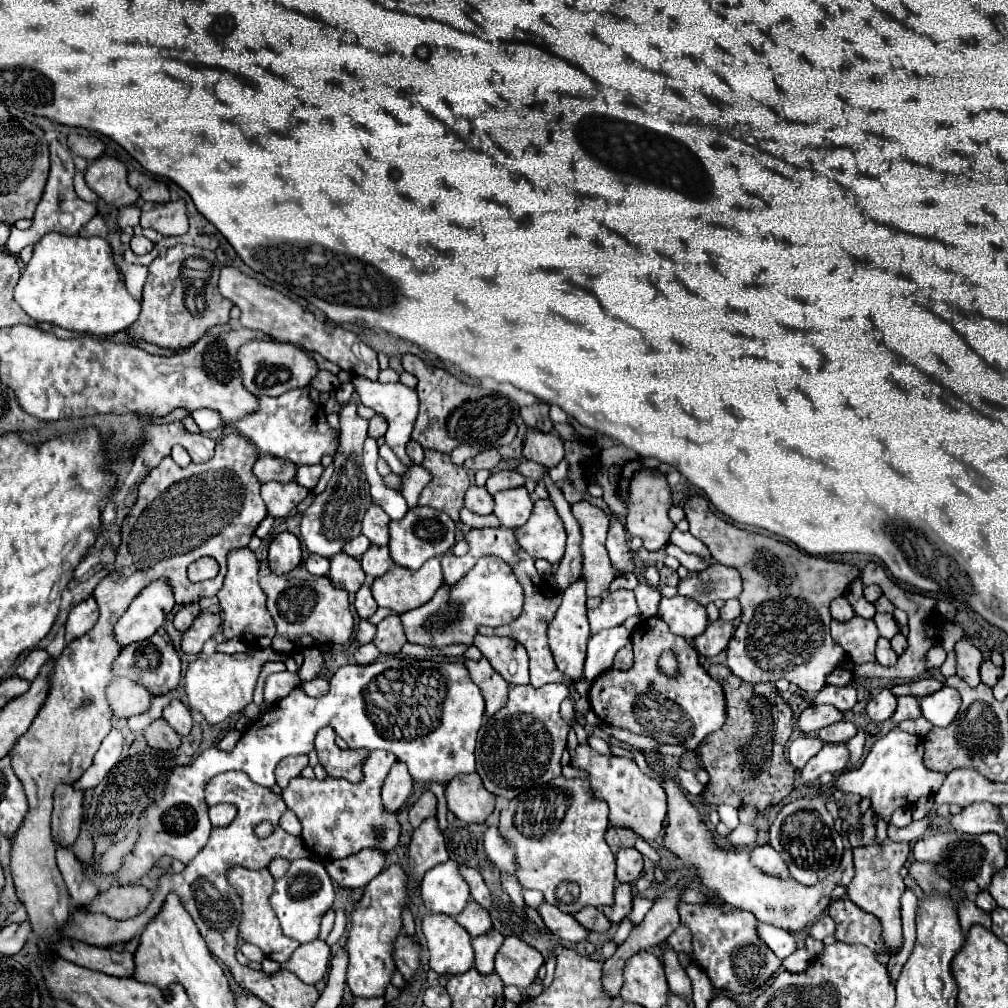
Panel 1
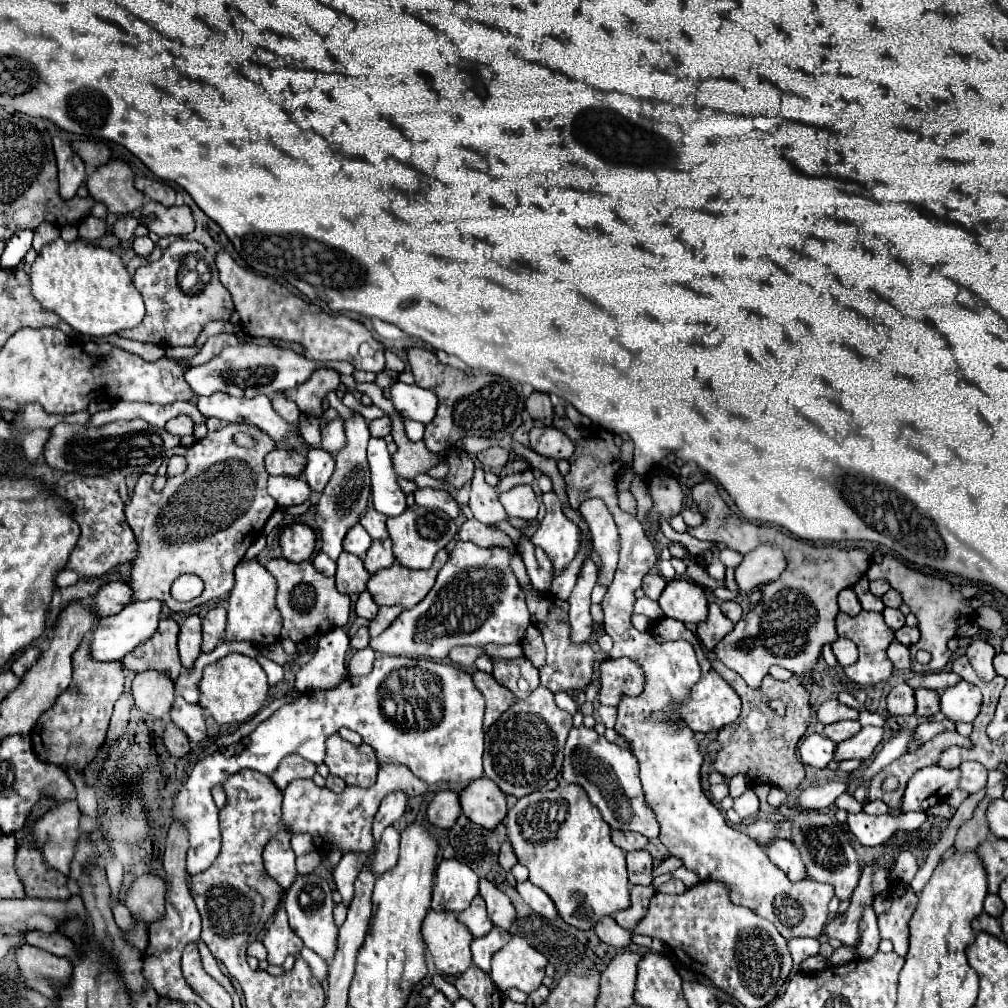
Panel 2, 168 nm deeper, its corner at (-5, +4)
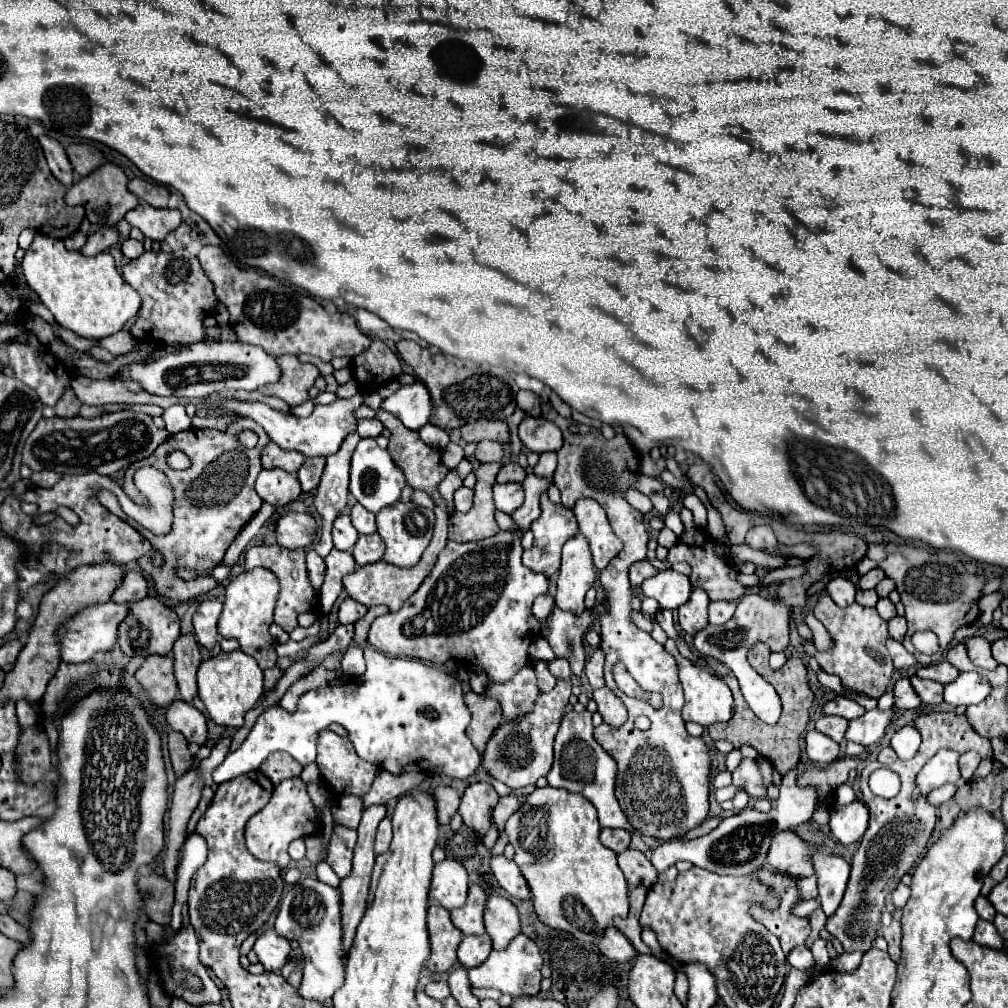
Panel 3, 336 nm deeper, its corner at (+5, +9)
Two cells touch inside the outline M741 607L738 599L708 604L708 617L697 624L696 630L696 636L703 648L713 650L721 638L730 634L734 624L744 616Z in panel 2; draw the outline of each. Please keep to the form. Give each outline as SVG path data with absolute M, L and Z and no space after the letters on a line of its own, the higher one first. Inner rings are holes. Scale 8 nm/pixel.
M738 599L733 601L721 601L718 604L723 615L725 615L725 617L731 620L734 624L737 624L737 622L742 619L742 616L744 616L744 611L741 608L742 606L740 603L738 603Z
M718 603L708 604L708 617L705 621L697 624L696 636L703 648L713 650L719 640L730 634L734 623L727 619L721 611Z

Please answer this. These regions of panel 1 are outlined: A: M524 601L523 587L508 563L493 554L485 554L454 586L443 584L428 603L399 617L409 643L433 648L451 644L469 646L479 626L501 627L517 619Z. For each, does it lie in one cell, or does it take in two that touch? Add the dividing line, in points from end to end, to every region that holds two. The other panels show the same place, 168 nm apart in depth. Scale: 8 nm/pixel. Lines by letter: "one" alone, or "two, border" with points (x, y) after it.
A: one

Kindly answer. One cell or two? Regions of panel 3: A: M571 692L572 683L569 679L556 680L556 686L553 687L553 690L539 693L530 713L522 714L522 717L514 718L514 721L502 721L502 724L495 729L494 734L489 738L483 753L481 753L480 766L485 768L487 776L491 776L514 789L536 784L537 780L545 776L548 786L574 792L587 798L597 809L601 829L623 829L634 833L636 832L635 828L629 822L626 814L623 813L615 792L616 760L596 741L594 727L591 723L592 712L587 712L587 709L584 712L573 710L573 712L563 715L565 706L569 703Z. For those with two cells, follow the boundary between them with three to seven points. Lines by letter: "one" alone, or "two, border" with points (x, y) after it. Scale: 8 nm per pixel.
A: two, border (563, 715), (553, 738), (553, 760), (546, 777)

